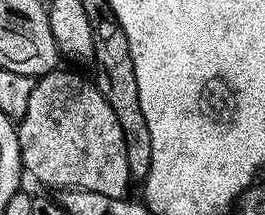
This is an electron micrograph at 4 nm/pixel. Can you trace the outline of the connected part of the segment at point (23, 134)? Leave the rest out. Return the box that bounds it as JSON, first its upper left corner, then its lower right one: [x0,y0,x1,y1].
[18,68,132,198]

